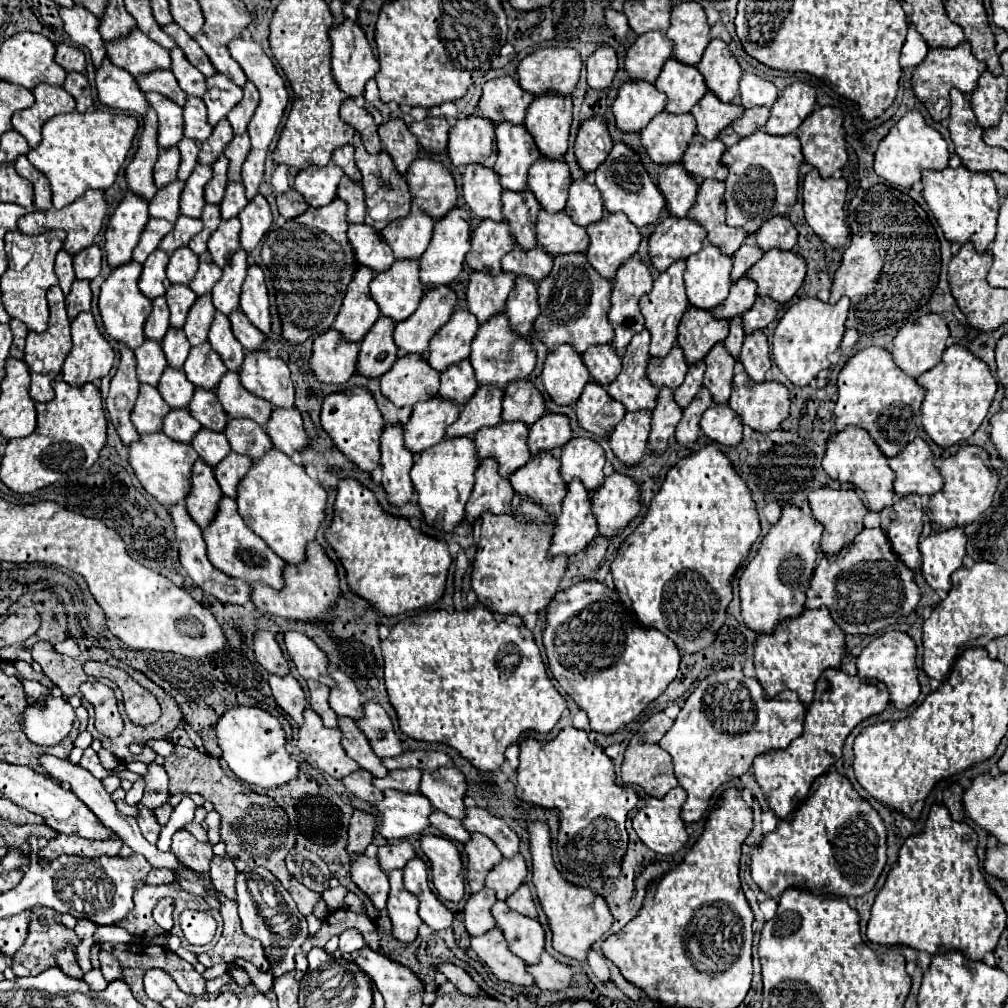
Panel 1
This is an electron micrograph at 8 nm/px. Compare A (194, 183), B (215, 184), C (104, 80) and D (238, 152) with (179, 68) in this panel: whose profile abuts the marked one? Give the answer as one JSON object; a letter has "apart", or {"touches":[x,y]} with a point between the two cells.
{"A":"apart","B":"apart","C":"apart","D":"apart"}

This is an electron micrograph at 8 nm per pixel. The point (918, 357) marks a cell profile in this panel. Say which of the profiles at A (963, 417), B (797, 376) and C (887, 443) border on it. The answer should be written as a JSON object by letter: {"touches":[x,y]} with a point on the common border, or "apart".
{"A":{"touches":[934,365]},"B":"apart","C":{"touches":[900,367]}}

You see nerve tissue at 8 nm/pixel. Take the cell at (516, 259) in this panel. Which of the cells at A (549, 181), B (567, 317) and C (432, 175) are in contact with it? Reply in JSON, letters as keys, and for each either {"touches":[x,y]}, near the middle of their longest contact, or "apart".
{"A":"apart","B":{"touches":[550,271]},"C":"apart"}

